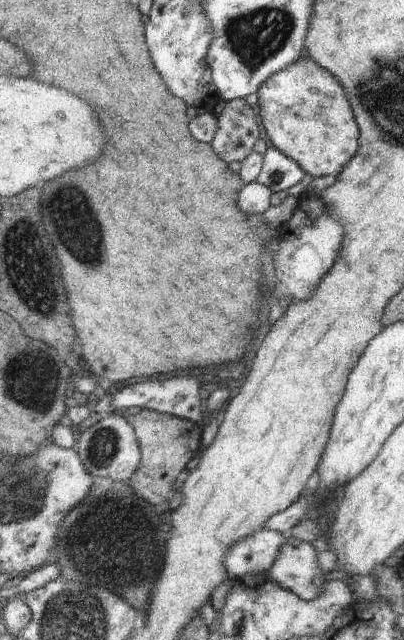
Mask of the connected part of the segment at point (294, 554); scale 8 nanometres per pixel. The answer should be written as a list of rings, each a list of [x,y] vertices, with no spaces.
[[[287,535],[274,567],[268,573],[269,578],[305,602],[318,597],[326,573],[318,568],[315,550],[313,545]]]

